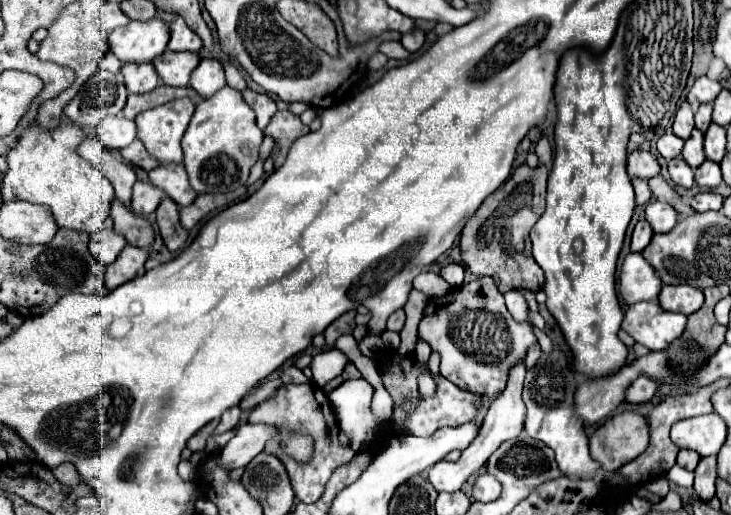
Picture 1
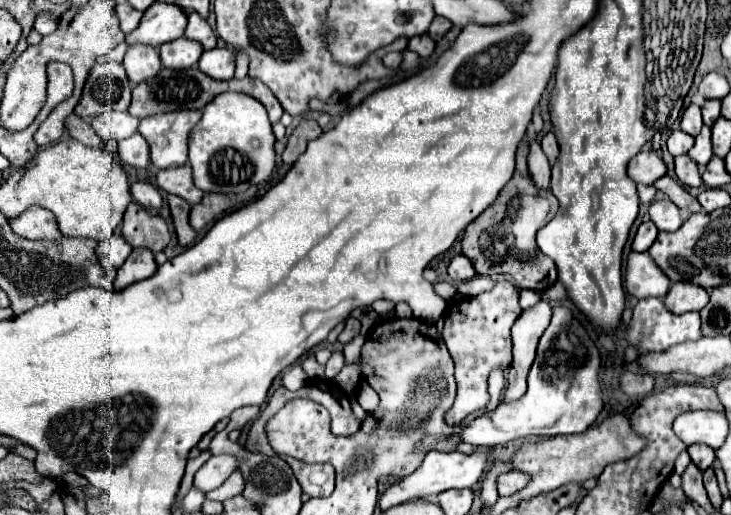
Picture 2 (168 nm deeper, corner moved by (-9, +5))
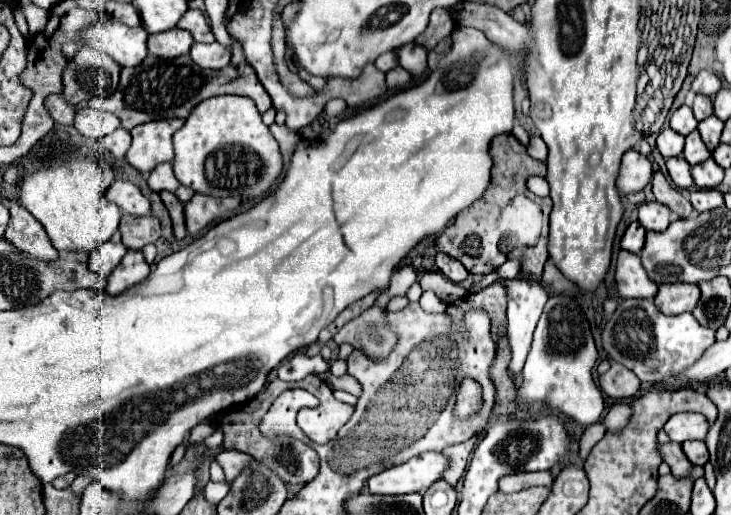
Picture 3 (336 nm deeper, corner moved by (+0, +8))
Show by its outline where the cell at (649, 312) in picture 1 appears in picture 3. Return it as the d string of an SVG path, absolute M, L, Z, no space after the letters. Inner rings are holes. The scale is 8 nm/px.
M619 300L617 310L603 326L601 342L609 358L635 372L641 382L657 384L699 360L715 342L715 330L701 326L691 312L665 316L655 308L653 300Z

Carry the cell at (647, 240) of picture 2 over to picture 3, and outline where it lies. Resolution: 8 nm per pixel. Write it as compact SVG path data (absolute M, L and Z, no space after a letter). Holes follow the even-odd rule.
M631 222L621 238L621 248L627 252L633 252L633 254L639 254L645 244L645 234L647 232L639 222Z

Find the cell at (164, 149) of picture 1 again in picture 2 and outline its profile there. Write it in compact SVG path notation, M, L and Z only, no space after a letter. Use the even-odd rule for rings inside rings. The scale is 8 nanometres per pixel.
M180 109L156 113L140 121L138 133L150 145L154 167L168 169L188 161L188 133L200 121L200 117L200 109Z

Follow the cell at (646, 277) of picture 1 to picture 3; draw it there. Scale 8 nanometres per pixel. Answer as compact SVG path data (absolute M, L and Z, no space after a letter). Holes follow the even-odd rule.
M625 250L617 256L615 284L621 298L653 298L657 294L657 284L649 280L639 256Z

